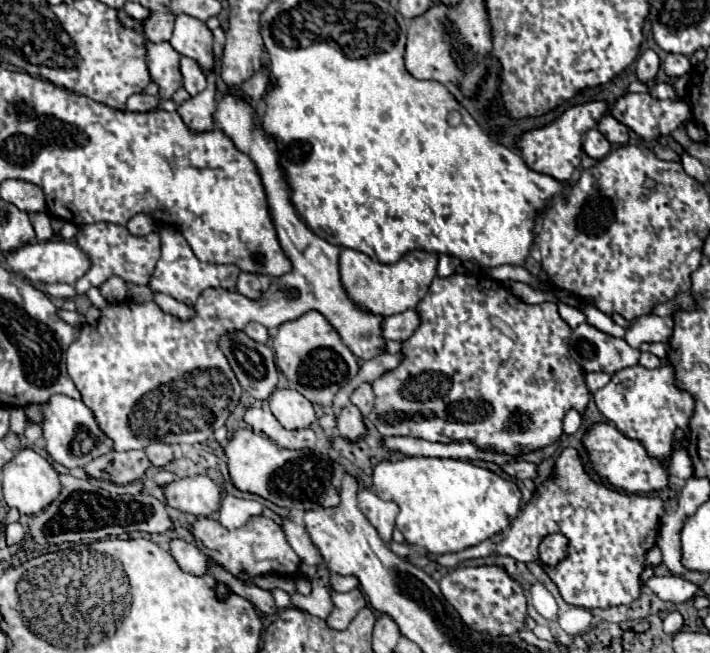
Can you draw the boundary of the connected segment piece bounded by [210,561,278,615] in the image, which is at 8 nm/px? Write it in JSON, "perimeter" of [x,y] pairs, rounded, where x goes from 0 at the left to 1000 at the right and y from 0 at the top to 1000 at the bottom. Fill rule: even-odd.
{"perimeter":[[[296,859],[296,877],[299,877],[307,890],[315,890],[332,911],[349,917],[349,920],[352,920],[361,933],[366,933],[369,939],[386,942],[386,939],[392,936],[392,930],[389,930],[386,914],[383,914],[380,905],[372,905],[372,902],[366,902],[366,899],[361,899],[361,896],[355,896],[355,899],[338,896],[338,890],[332,890],[332,884],[327,884],[324,877],[315,877],[315,871],[310,871],[307,865],[299,865],[299,859]]]}

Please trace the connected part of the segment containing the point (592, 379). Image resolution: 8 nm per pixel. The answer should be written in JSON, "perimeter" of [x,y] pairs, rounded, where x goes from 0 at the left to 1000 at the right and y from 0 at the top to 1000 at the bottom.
{"perimeter":[[[830,570],[823,571],[823,583],[825,583],[825,590],[828,590],[828,596],[837,602],[837,599],[842,599],[842,596],[848,596],[856,583],[859,583],[859,574],[856,571],[849,570]]]}

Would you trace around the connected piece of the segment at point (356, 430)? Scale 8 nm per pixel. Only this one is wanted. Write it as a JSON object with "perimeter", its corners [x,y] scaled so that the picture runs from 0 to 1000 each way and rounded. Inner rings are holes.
{"perimeter":[[[490,617],[479,636],[476,636],[476,663],[479,669],[485,669],[487,675],[493,678],[504,678],[513,666],[515,666],[515,654],[513,654],[513,645],[510,645],[510,632],[504,629],[501,620]]]}

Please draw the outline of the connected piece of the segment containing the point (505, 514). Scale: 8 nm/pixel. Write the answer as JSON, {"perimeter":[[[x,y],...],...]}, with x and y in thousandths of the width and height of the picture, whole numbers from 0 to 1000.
{"perimeter":[[[617,700],[544,703],[527,715],[524,730],[527,730],[530,758],[541,761],[541,767],[561,770],[563,786],[558,792],[558,807],[566,813],[572,832],[589,835],[606,847],[620,847],[620,850],[651,844],[704,816],[718,801],[718,795],[727,792],[735,767],[735,755],[721,737],[687,718],[665,712],[662,706],[645,706],[645,703]]]}

